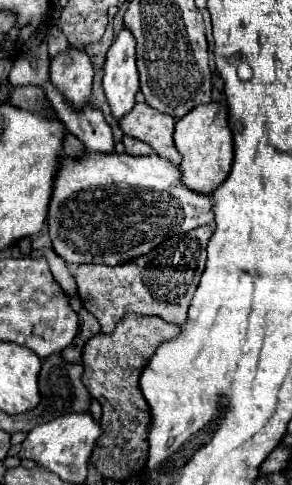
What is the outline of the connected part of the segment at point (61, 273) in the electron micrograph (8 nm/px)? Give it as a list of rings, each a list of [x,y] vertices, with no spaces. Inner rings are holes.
[[[52,248],[32,250],[31,257],[43,256],[48,260],[50,270],[61,288],[72,297],[77,297],[77,286],[73,276],[68,272],[65,261]]]

